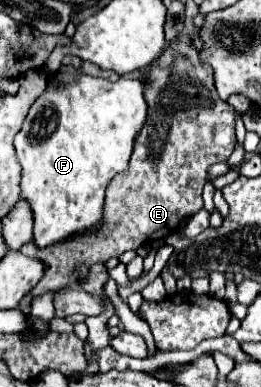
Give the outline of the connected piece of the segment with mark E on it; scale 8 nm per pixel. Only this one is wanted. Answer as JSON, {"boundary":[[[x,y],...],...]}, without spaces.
{"boundary":[[[172,41],[150,65],[144,83],[150,115],[146,115],[144,127],[138,131],[128,169],[118,173],[106,189],[102,227],[46,249],[38,249],[34,243],[20,247],[22,255],[38,259],[44,265],[44,277],[22,297],[18,307],[26,317],[30,301],[48,291],[64,289],[70,283],[70,273],[80,263],[88,267],[106,263],[110,257],[120,257],[124,251],[138,249],[176,231],[184,219],[202,209],[202,187],[206,185],[208,167],[232,155],[236,111],[218,97],[208,67],[200,61],[192,45]]]}

